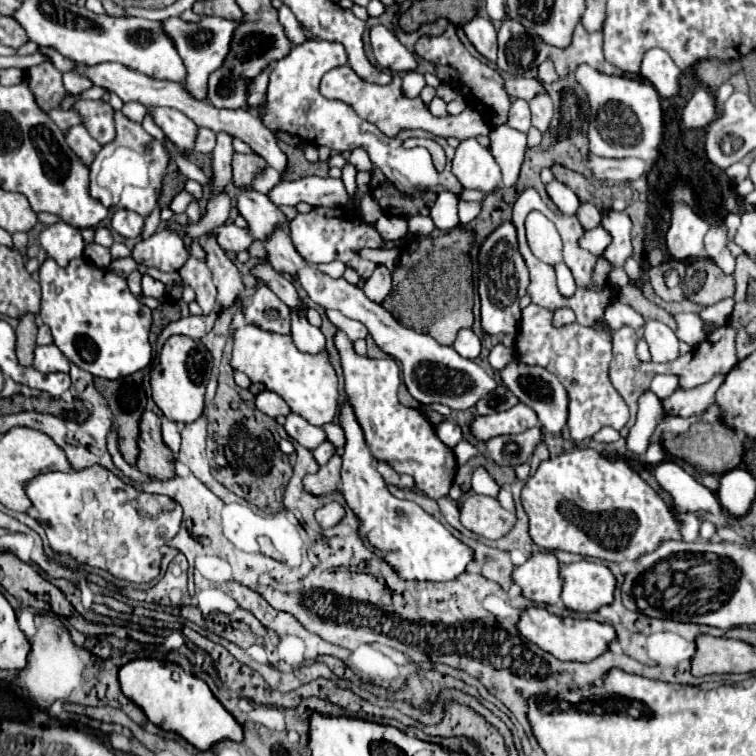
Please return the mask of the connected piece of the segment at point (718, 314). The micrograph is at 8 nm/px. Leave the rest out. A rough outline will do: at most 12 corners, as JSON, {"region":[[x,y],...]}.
{"region":[[725,298],[719,304],[703,308],[699,318],[703,332],[729,322],[735,300]]}

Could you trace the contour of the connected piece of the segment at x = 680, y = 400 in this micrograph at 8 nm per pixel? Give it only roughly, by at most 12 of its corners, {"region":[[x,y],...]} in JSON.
{"region":[[725,376],[677,390],[663,402],[665,414],[701,416],[713,402]]}

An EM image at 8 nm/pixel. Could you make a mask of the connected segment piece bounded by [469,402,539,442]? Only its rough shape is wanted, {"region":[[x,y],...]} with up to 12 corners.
{"region":[[517,404],[511,410],[475,416],[475,442],[539,426],[537,414]]}

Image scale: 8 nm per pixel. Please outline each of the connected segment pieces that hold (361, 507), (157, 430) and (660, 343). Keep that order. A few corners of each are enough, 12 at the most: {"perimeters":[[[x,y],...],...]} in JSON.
{"perimeters":[[[353,408],[339,492],[401,580],[455,580],[473,550],[395,498]],[[143,412],[137,470],[167,480],[175,476],[171,450],[161,440],[161,420]],[[645,322],[653,362],[673,362],[679,340],[663,322]]]}

